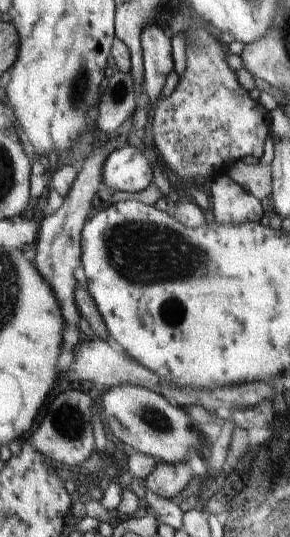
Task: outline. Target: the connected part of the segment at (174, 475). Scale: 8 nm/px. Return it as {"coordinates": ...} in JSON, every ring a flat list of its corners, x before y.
{"coordinates":[[158,462,155,470,145,479,145,486,157,496,170,499,189,484,193,475,194,472,187,463,172,465]]}

